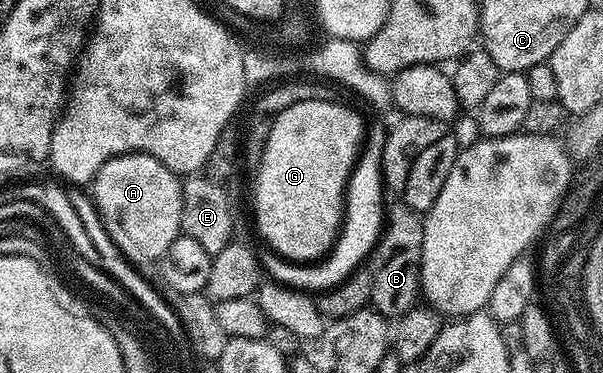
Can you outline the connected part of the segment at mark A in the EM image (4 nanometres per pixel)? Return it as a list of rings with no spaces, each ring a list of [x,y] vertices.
[[[124,153],[103,163],[103,167],[99,167],[99,171],[92,179],[91,196],[105,223],[110,226],[118,223],[122,233],[136,251],[153,263],[160,262],[163,251],[167,251],[167,247],[171,247],[171,243],[175,243],[175,239],[182,236],[183,195],[181,194],[181,181],[178,174],[173,173],[166,165],[159,163],[159,159],[155,159],[151,155]]]

